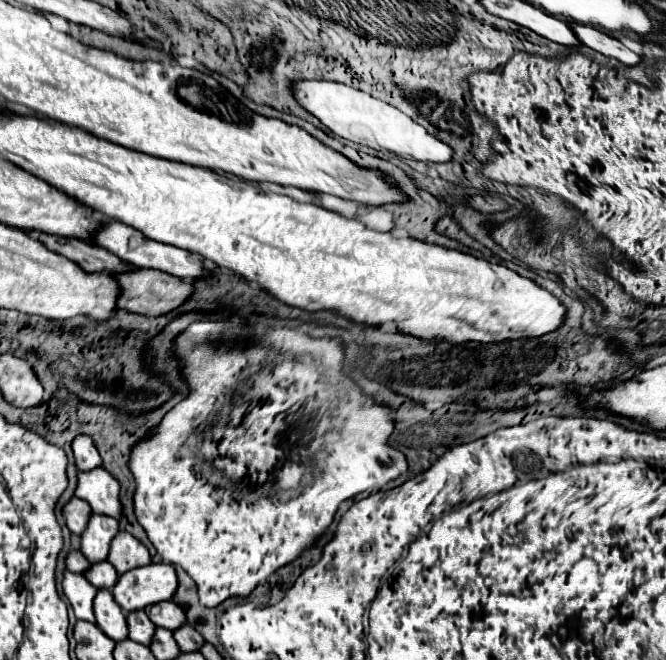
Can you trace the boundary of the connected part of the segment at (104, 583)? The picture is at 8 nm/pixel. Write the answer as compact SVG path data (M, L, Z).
M98 561L98 565L90 565L90 569L86 569L84 575L94 587L104 587L104 589L112 589L118 579L116 569L110 567L108 561Z

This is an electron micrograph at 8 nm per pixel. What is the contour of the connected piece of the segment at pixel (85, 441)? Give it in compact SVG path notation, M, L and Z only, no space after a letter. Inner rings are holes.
M78 435L72 441L72 451L74 451L74 457L76 457L76 465L82 471L96 469L96 467L102 465L102 459L100 459L100 455L94 447L94 441L90 441L90 437L86 437L86 435Z

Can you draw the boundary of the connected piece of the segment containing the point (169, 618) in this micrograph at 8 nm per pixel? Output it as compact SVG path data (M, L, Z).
M162 601L162 605L150 605L150 609L144 609L144 611L156 627L176 631L186 623L182 609L174 601Z

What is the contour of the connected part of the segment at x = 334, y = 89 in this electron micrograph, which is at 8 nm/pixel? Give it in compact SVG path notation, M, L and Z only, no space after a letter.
M298 81L294 85L294 91L302 91L304 99L300 105L308 109L312 115L316 115L334 135L344 137L358 145L368 145L380 151L396 153L404 159L416 159L416 161L428 161L428 163L444 163L452 159L452 149L430 135L420 123L412 121L406 113L400 109L374 99L372 95L352 89L344 83L336 81Z

